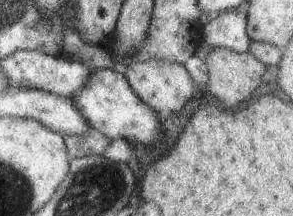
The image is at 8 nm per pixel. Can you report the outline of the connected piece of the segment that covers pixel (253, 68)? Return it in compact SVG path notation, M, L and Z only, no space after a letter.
M225 47L212 48L203 61L208 69L208 81L205 83L205 88L226 109L236 107L242 101L246 101L252 95L252 91L256 91L256 87L262 83L262 73L267 68L261 61L258 61L257 57L254 57L254 54L248 51L235 52Z

